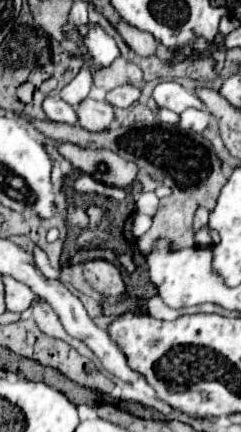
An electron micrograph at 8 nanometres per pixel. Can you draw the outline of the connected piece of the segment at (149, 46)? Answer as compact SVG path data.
M120 19L120 21L116 23L116 31L122 35L122 39L126 41L126 45L128 45L134 53L138 53L138 55L142 55L142 57L154 55L154 51L156 51L156 39L154 39L150 33L132 27L132 25L126 23L124 19Z

